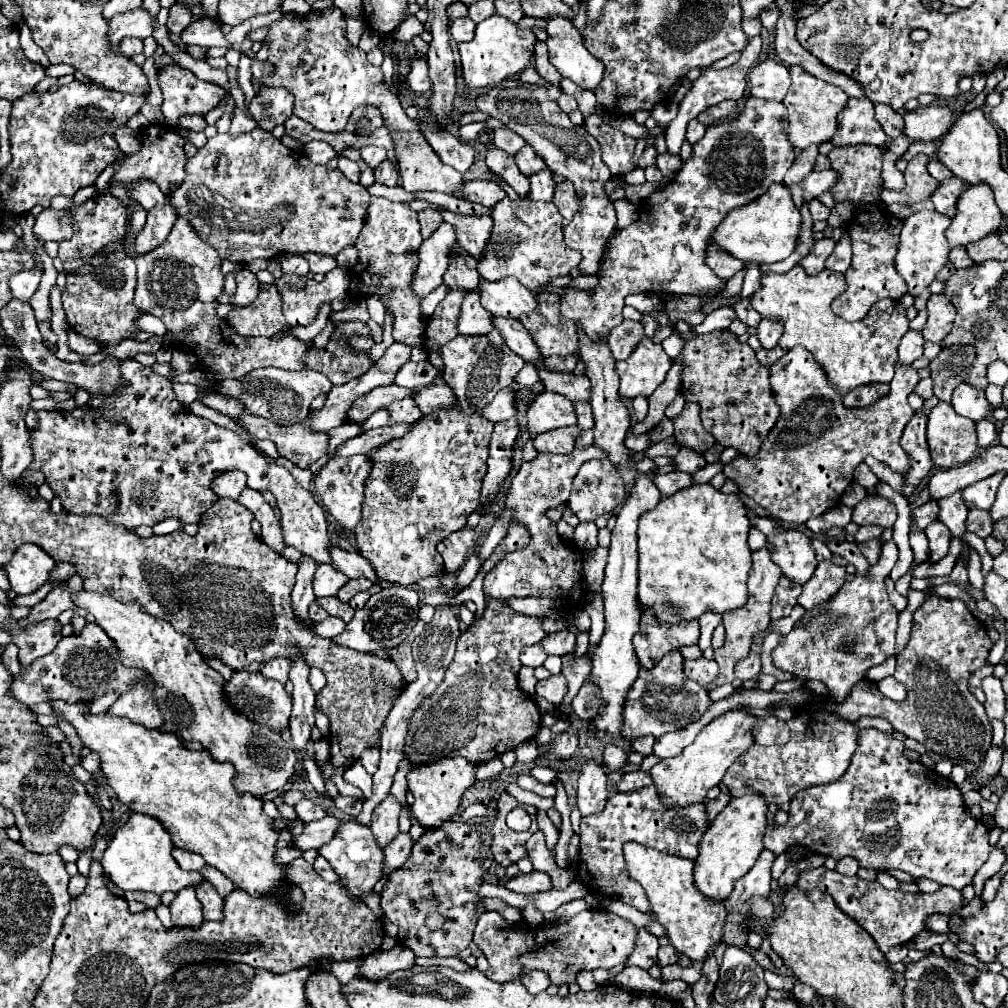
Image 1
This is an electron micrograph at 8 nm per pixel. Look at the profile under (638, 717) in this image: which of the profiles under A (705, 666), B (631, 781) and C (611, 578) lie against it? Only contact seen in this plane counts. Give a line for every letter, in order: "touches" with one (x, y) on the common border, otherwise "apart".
A: touches (692, 679)
B: apart
C: touches (626, 702)

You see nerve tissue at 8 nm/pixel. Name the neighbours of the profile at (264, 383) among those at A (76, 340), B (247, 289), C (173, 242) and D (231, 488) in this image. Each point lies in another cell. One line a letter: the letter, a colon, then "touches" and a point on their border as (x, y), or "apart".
A: apart
B: apart
C: touches (262, 367)
D: apart

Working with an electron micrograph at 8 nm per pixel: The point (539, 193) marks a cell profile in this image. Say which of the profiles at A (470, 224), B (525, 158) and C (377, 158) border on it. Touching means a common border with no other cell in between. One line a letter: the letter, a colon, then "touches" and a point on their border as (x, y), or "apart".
A: apart
B: touches (537, 172)
C: apart

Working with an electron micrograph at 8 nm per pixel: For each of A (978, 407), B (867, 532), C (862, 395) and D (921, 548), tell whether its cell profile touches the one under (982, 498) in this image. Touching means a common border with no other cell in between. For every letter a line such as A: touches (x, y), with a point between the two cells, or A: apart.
A: apart
B: apart
C: apart
D: apart

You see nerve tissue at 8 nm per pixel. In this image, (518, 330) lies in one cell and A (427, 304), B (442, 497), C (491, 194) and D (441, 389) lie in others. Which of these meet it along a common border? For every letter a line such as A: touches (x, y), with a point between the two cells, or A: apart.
A: apart
B: touches (509, 346)
C: apart
D: apart

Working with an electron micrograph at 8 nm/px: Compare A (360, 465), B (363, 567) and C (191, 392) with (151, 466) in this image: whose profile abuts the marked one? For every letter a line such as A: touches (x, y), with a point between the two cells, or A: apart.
A: touches (320, 504)
B: touches (330, 551)
C: touches (175, 396)

